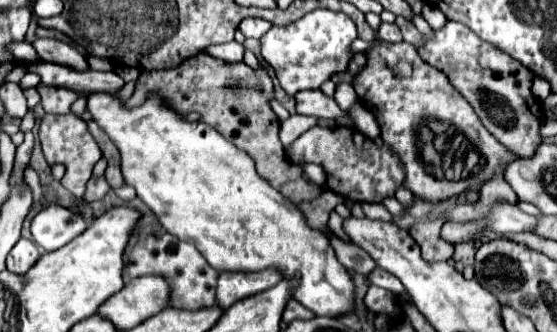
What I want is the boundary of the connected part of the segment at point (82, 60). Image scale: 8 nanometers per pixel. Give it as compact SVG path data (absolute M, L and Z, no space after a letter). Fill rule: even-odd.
M36 39L32 43L32 47L38 51L38 55L46 53L46 55L40 55L44 61L50 61L56 65L66 65L74 71L88 71L90 69L90 65L88 65L86 57L80 53L80 49L76 49L70 43L62 43L56 39Z

